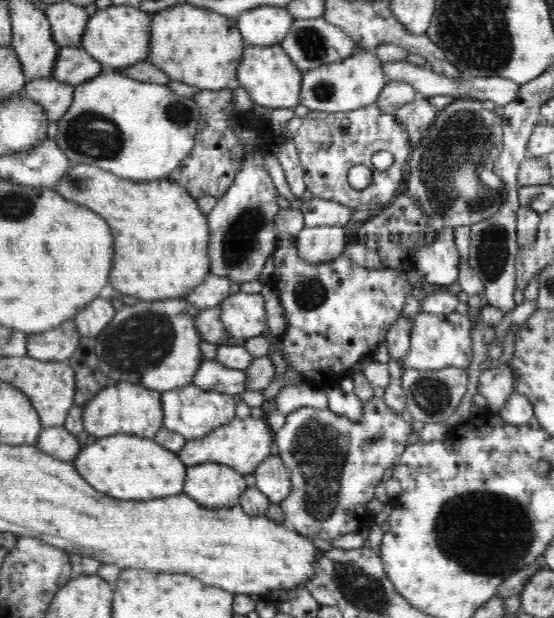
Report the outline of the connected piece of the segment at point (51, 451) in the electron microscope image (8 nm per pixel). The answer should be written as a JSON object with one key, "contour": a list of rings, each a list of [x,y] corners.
{"contour":[[[63,426],[43,428],[35,445],[42,452],[71,463],[82,448],[78,443],[77,435],[70,434]]]}

